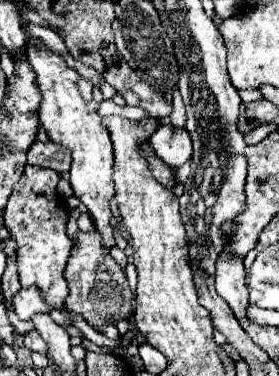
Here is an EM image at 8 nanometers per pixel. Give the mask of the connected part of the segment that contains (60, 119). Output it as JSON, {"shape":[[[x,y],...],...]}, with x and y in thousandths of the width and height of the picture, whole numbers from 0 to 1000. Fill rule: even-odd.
{"shape":[[[111,98],[111,120],[97,120],[97,162],[111,168],[125,189],[125,215],[147,247],[140,274],[140,322],[161,338],[176,370],[190,380],[233,386],[254,402],[262,434],[247,455],[247,487],[262,513],[290,529],[290,540],[319,556],[326,577],[341,582],[348,614],[369,625],[369,652],[398,657],[412,646],[405,614],[391,598],[398,582],[398,524],[412,519],[405,497],[405,391],[391,370],[391,348],[369,338],[362,311],[341,301],[348,274],[333,269],[333,221],[305,205],[290,205],[269,184],[254,184],[226,146],[183,136],[161,125],[154,109]],[[125,152],[125,178],[118,178]]]}

